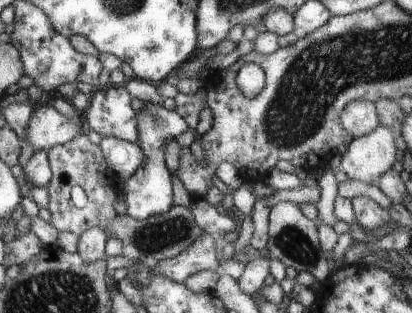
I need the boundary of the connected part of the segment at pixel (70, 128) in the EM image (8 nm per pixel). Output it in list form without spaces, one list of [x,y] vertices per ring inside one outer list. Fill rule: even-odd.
[[[49,102],[37,105],[32,112],[25,129],[25,139],[36,152],[46,152],[84,133],[81,127],[80,117],[76,121],[69,121]]]

